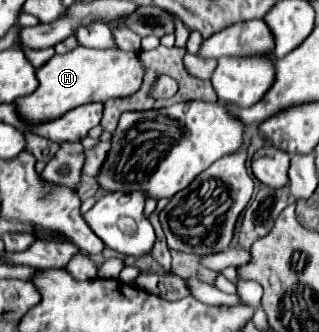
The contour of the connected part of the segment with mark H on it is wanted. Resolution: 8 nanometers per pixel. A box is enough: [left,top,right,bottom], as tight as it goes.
[16,47,144,121]

